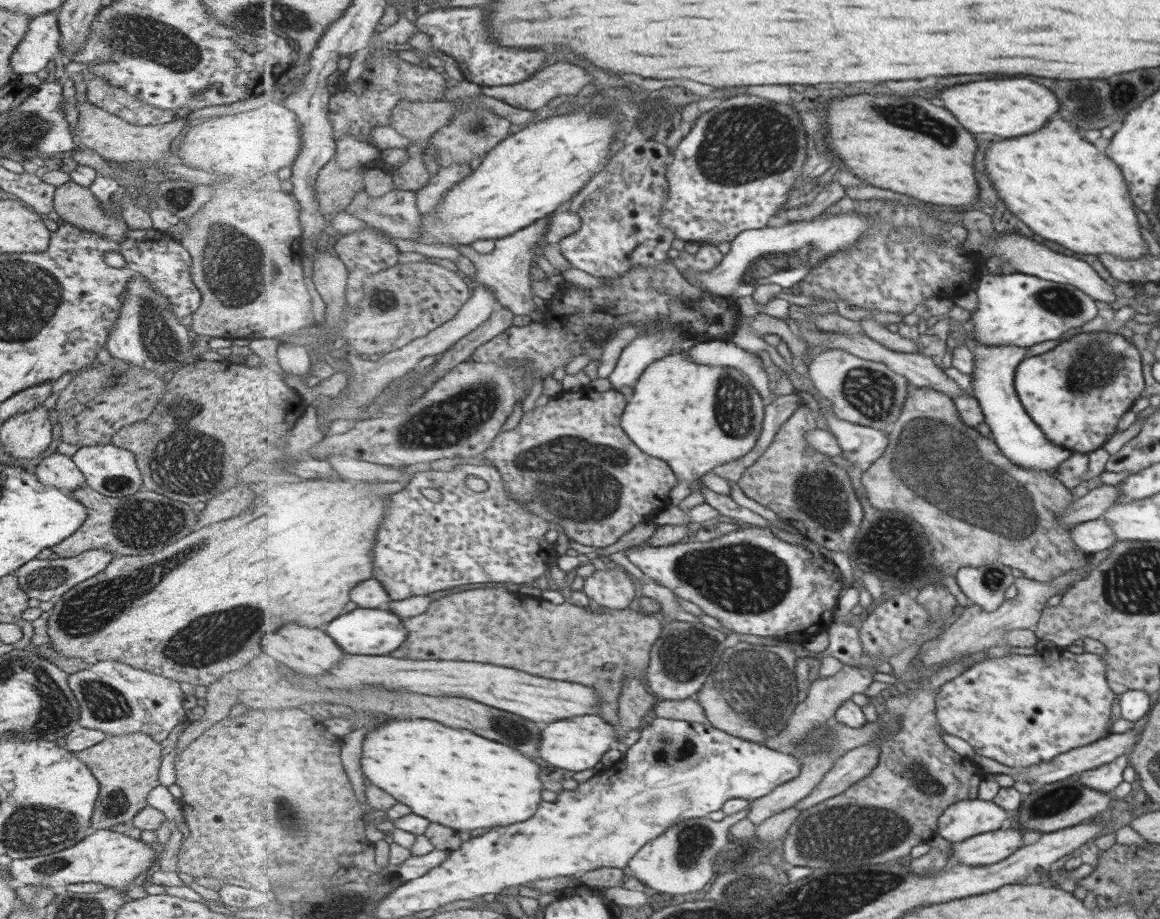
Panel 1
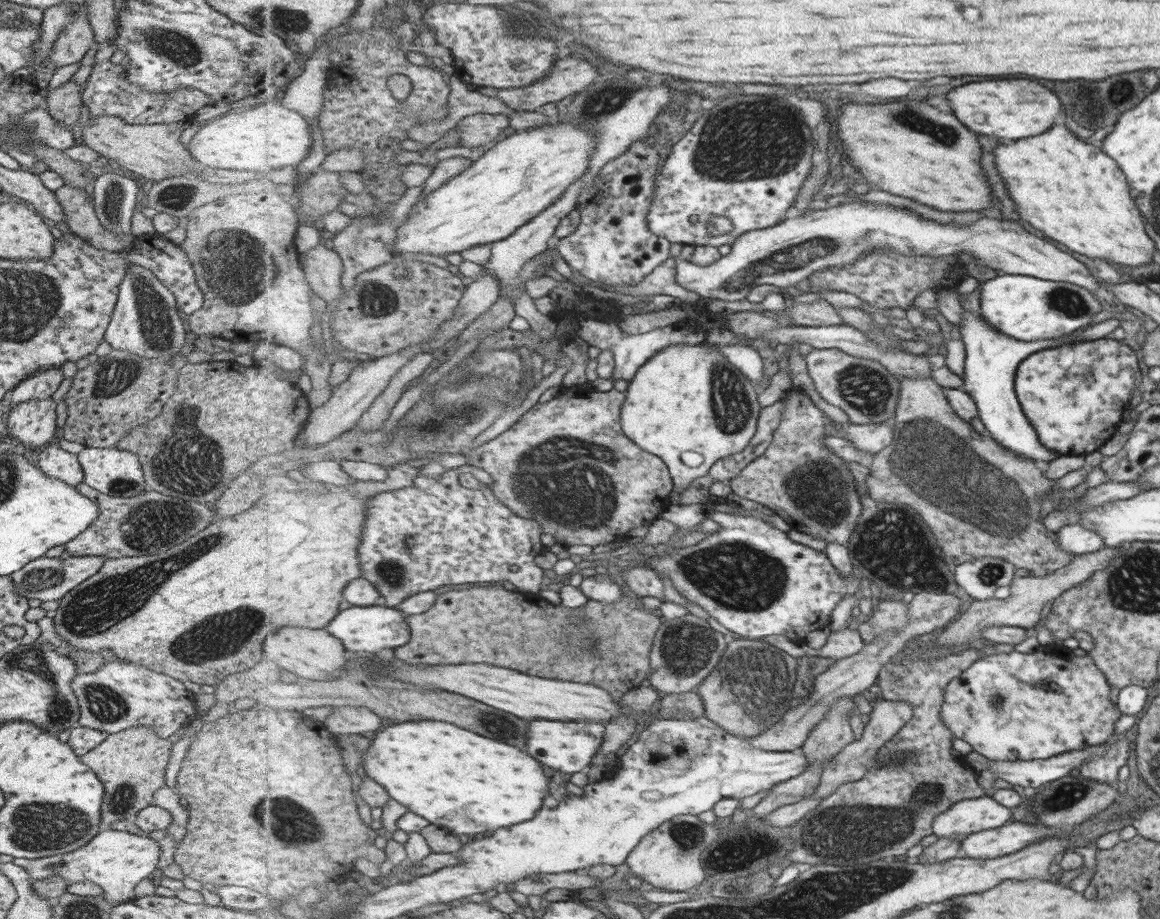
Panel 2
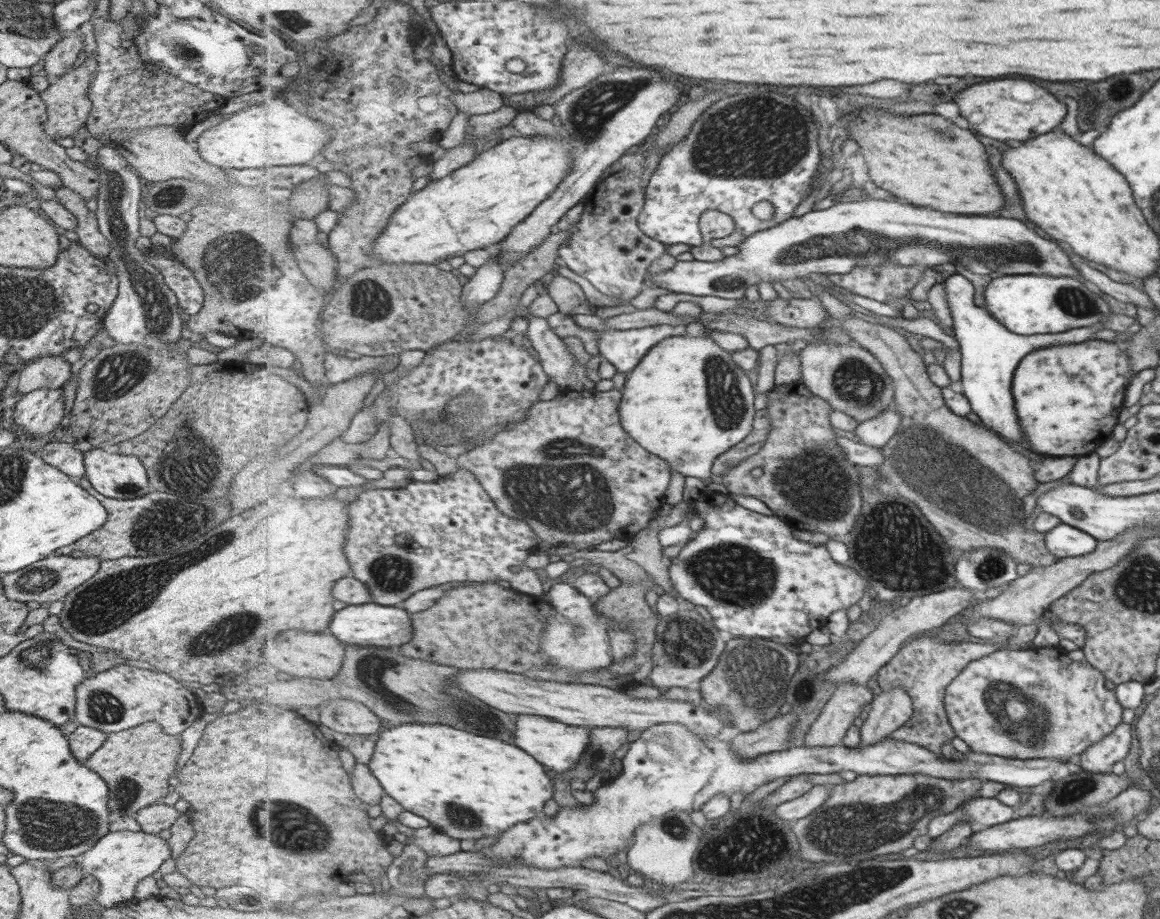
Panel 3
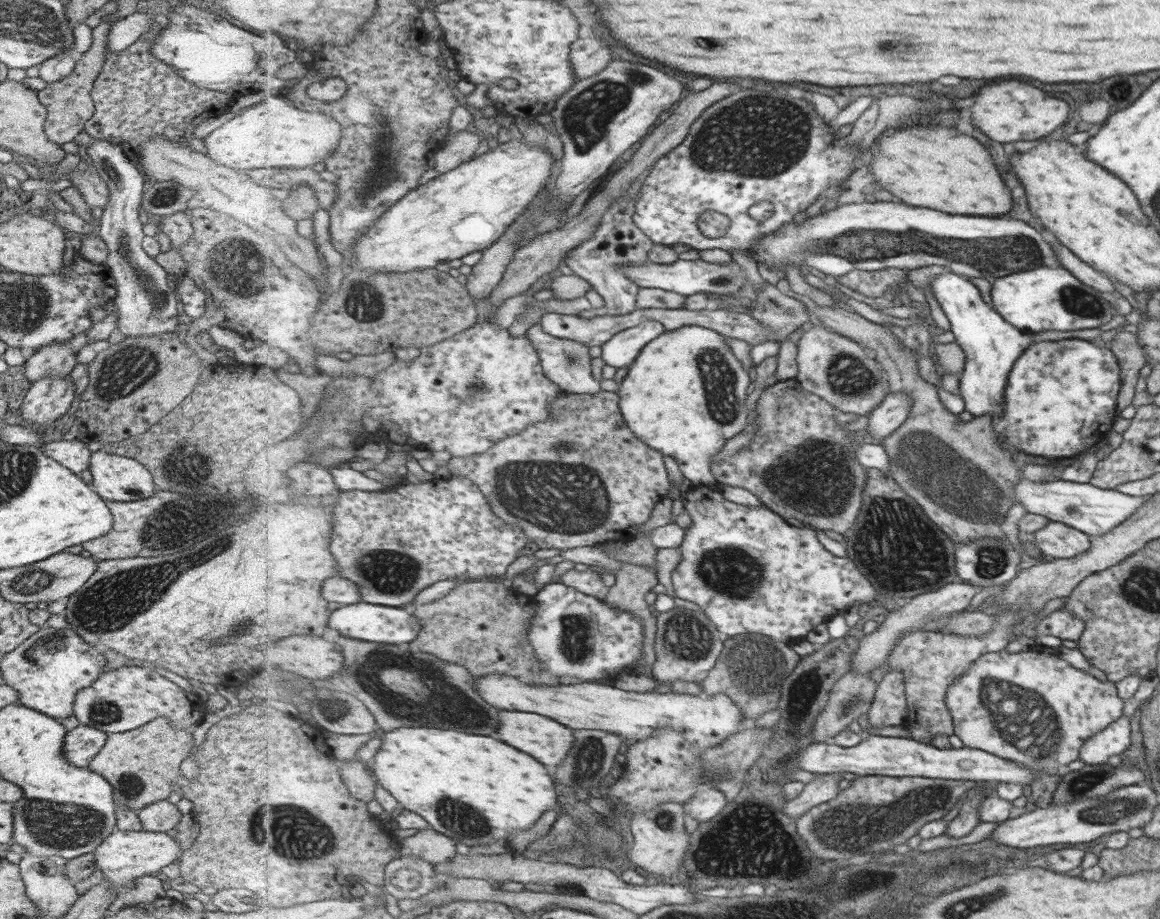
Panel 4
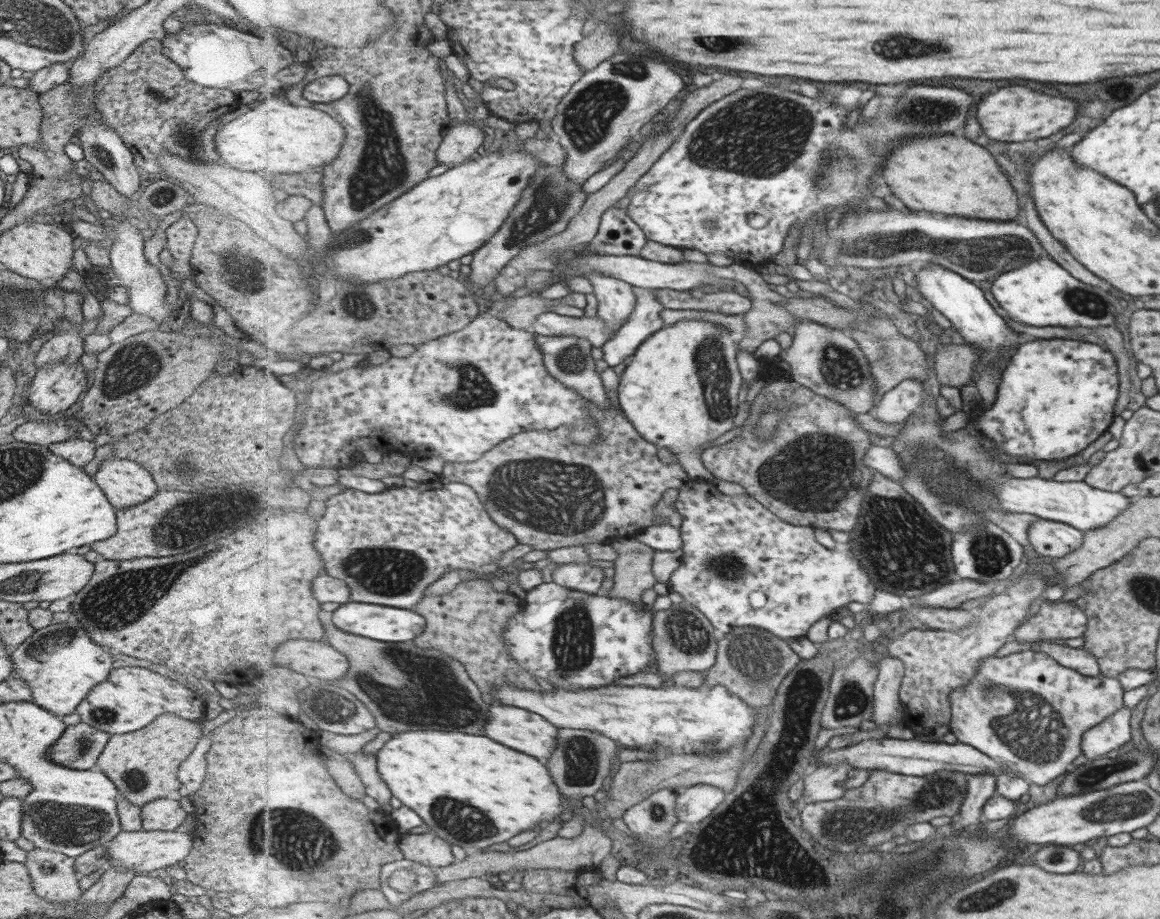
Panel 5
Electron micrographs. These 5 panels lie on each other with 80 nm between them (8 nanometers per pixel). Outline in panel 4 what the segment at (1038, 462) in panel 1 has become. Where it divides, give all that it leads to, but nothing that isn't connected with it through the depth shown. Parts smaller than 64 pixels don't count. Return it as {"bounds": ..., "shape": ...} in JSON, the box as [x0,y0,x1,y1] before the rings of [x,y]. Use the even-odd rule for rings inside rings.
{"bounds":[927,273,1034,417],"shape":[[[958,273],[939,274],[927,288],[933,291],[935,300],[949,321],[949,332],[953,333],[954,342],[962,348],[965,357],[965,366],[958,379],[958,395],[963,399],[964,410],[973,417],[1000,414],[1004,410],[1004,387],[1007,386],[1009,372],[1022,352],[1034,343],[1033,334],[1021,334],[994,308],[983,304],[977,288]]]}

